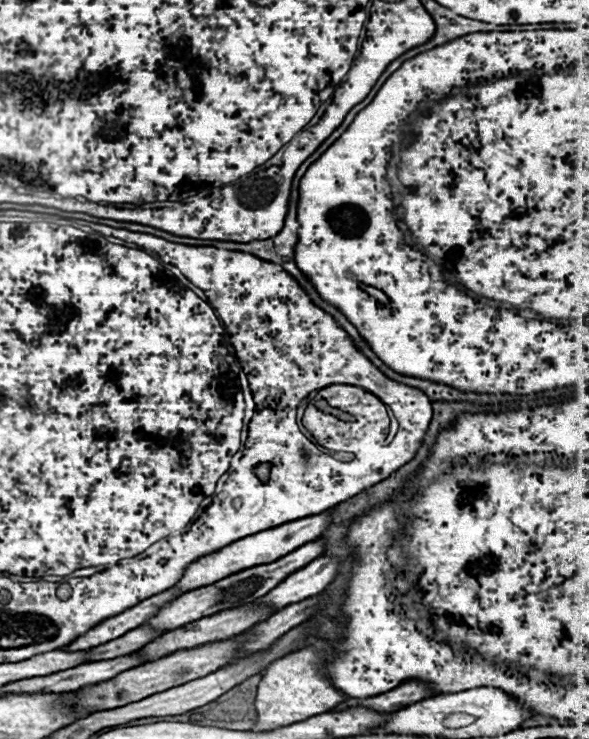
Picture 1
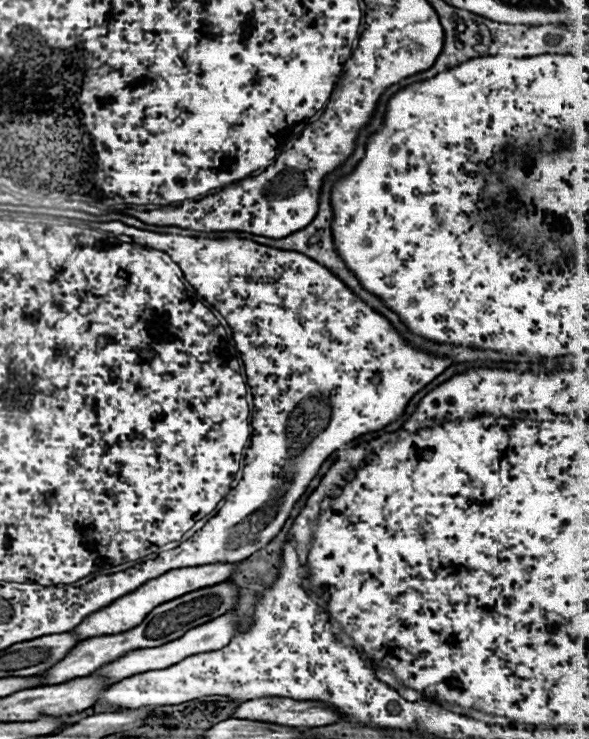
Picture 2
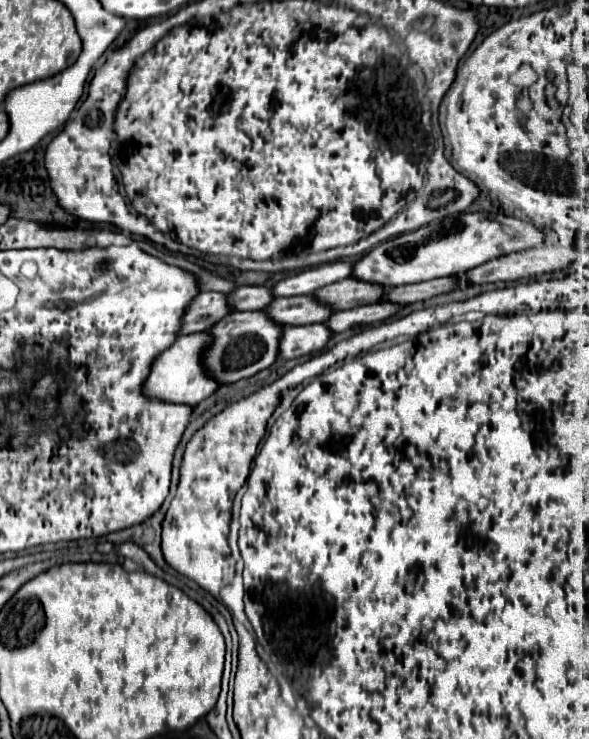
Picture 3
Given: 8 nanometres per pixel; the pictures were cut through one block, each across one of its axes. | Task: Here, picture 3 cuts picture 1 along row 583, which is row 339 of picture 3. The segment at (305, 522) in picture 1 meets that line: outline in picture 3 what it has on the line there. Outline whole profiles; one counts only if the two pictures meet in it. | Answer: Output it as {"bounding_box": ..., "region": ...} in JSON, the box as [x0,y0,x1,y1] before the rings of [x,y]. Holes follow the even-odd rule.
{"bounding_box":[146,332,220,406],"region":[[[198,332],[198,334],[186,334],[180,336],[166,352],[162,352],[154,364],[152,372],[146,380],[146,394],[158,396],[166,402],[184,402],[190,406],[196,406],[198,402],[206,400],[214,390],[220,388],[220,382],[214,382],[214,378],[206,376],[202,366],[202,350],[210,344],[210,332]]]}

